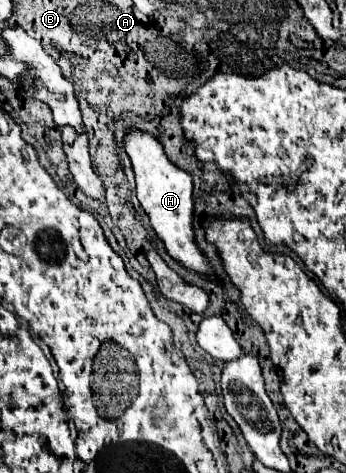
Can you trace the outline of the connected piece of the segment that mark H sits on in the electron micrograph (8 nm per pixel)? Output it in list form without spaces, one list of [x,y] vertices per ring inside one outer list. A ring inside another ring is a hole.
[[[128,129],[124,137],[126,153],[132,161],[134,175],[136,175],[136,195],[150,217],[150,225],[156,231],[156,235],[162,239],[166,253],[180,263],[184,269],[190,269],[198,275],[206,275],[214,281],[216,273],[202,253],[202,249],[196,245],[196,235],[194,235],[194,201],[192,201],[192,179],[186,171],[174,167],[170,159],[166,159],[166,153],[162,151],[162,145],[152,137],[142,131]]]

